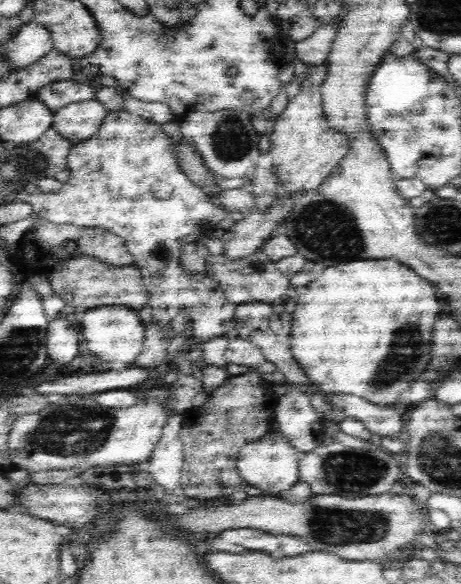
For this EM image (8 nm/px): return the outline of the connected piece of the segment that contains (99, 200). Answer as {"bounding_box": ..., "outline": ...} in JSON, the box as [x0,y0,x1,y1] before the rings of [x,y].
{"bounding_box":[16,110,236,344],"outline":[[[118,110],[118,111],[109,111],[106,118],[104,118],[104,122],[100,127],[100,130],[96,132],[96,134],[89,138],[88,140],[84,140],[82,142],[75,143],[71,150],[70,155],[67,158],[67,168],[72,171],[72,176],[68,182],[65,182],[58,192],[55,193],[38,193],[38,194],[29,194],[26,191],[18,194],[16,200],[24,200],[25,202],[29,202],[32,205],[33,212],[35,212],[40,219],[47,220],[52,224],[73,224],[78,228],[103,228],[106,232],[111,232],[116,236],[120,236],[121,239],[124,239],[125,245],[128,247],[129,253],[132,255],[133,264],[139,268],[141,275],[143,276],[144,284],[149,292],[149,306],[152,308],[152,322],[155,322],[156,326],[158,326],[158,332],[170,342],[176,334],[177,331],[172,328],[170,322],[172,322],[172,318],[174,318],[179,310],[187,310],[189,315],[189,320],[192,320],[190,324],[194,326],[194,332],[190,341],[196,344],[202,344],[219,334],[224,334],[228,332],[231,328],[234,327],[234,314],[236,312],[236,305],[234,303],[228,302],[226,297],[224,296],[222,287],[215,282],[212,282],[208,277],[202,279],[199,283],[195,283],[192,279],[186,275],[186,271],[184,271],[180,267],[180,263],[178,260],[178,250],[180,247],[184,245],[184,242],[189,240],[194,236],[199,236],[206,229],[212,229],[216,226],[216,223],[220,222],[223,218],[227,218],[227,211],[223,208],[220,208],[219,205],[212,198],[208,198],[206,192],[202,189],[192,185],[192,182],[188,181],[188,178],[184,176],[182,171],[180,171],[180,167],[175,159],[175,152],[173,152],[173,146],[175,145],[176,139],[175,137],[168,137],[164,133],[160,133],[158,124],[147,123],[143,118],[137,115],[133,115],[128,113],[127,111]]]}

